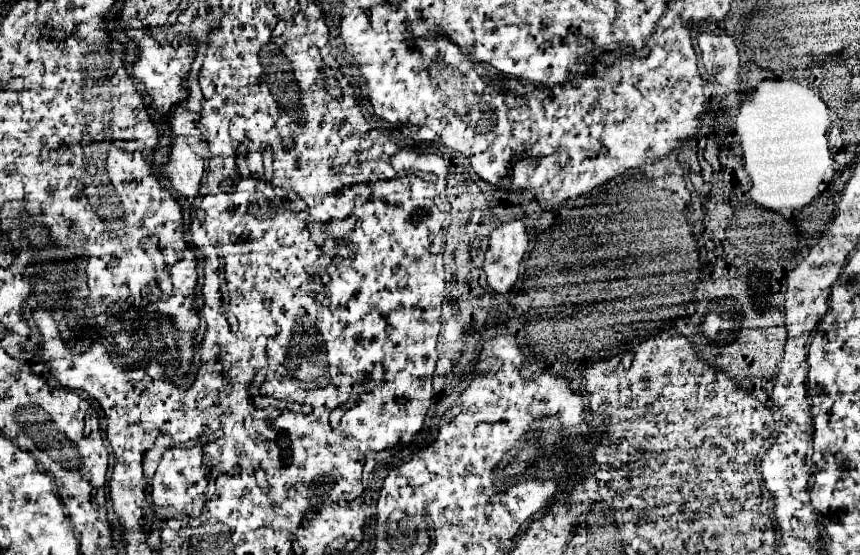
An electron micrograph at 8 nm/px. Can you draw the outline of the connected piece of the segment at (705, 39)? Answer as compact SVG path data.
M700 34L698 48L702 52L704 66L722 86L738 92L740 90L740 54L734 40L726 34Z

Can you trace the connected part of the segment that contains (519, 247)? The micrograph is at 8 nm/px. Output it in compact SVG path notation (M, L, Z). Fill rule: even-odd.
M514 220L500 224L492 236L484 260L484 272L488 286L496 294L506 294L518 280L520 262L528 248L528 234L522 222Z

